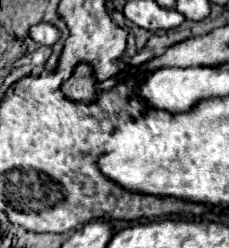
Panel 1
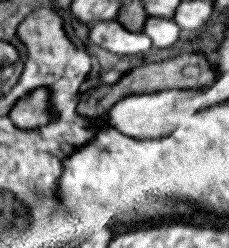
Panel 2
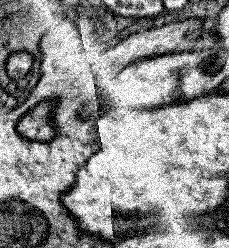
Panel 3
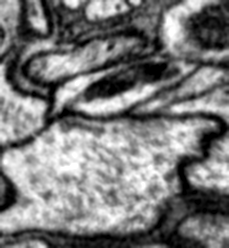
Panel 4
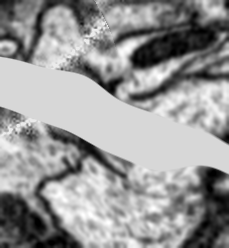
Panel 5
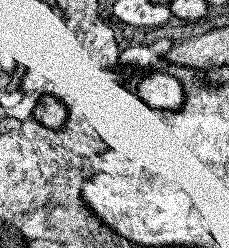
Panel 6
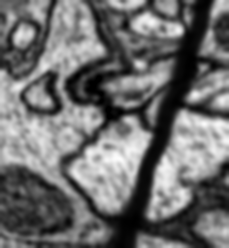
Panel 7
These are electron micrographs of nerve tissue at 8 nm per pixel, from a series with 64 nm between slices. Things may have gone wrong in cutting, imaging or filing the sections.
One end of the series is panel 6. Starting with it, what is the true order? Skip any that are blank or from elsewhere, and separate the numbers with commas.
6, 1, 2, 3, 7, 5, 4

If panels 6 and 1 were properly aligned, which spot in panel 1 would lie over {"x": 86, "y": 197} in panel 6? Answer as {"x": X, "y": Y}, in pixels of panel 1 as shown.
{"x": 113, "y": 160}

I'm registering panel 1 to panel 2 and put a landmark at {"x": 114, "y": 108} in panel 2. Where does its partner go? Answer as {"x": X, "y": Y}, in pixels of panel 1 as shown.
{"x": 142, "y": 82}

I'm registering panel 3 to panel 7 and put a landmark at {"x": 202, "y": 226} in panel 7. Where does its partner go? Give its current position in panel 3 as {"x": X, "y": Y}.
{"x": 228, "y": 221}

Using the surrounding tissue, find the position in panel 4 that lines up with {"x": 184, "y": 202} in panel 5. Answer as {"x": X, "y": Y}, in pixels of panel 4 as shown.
{"x": 172, "y": 181}

